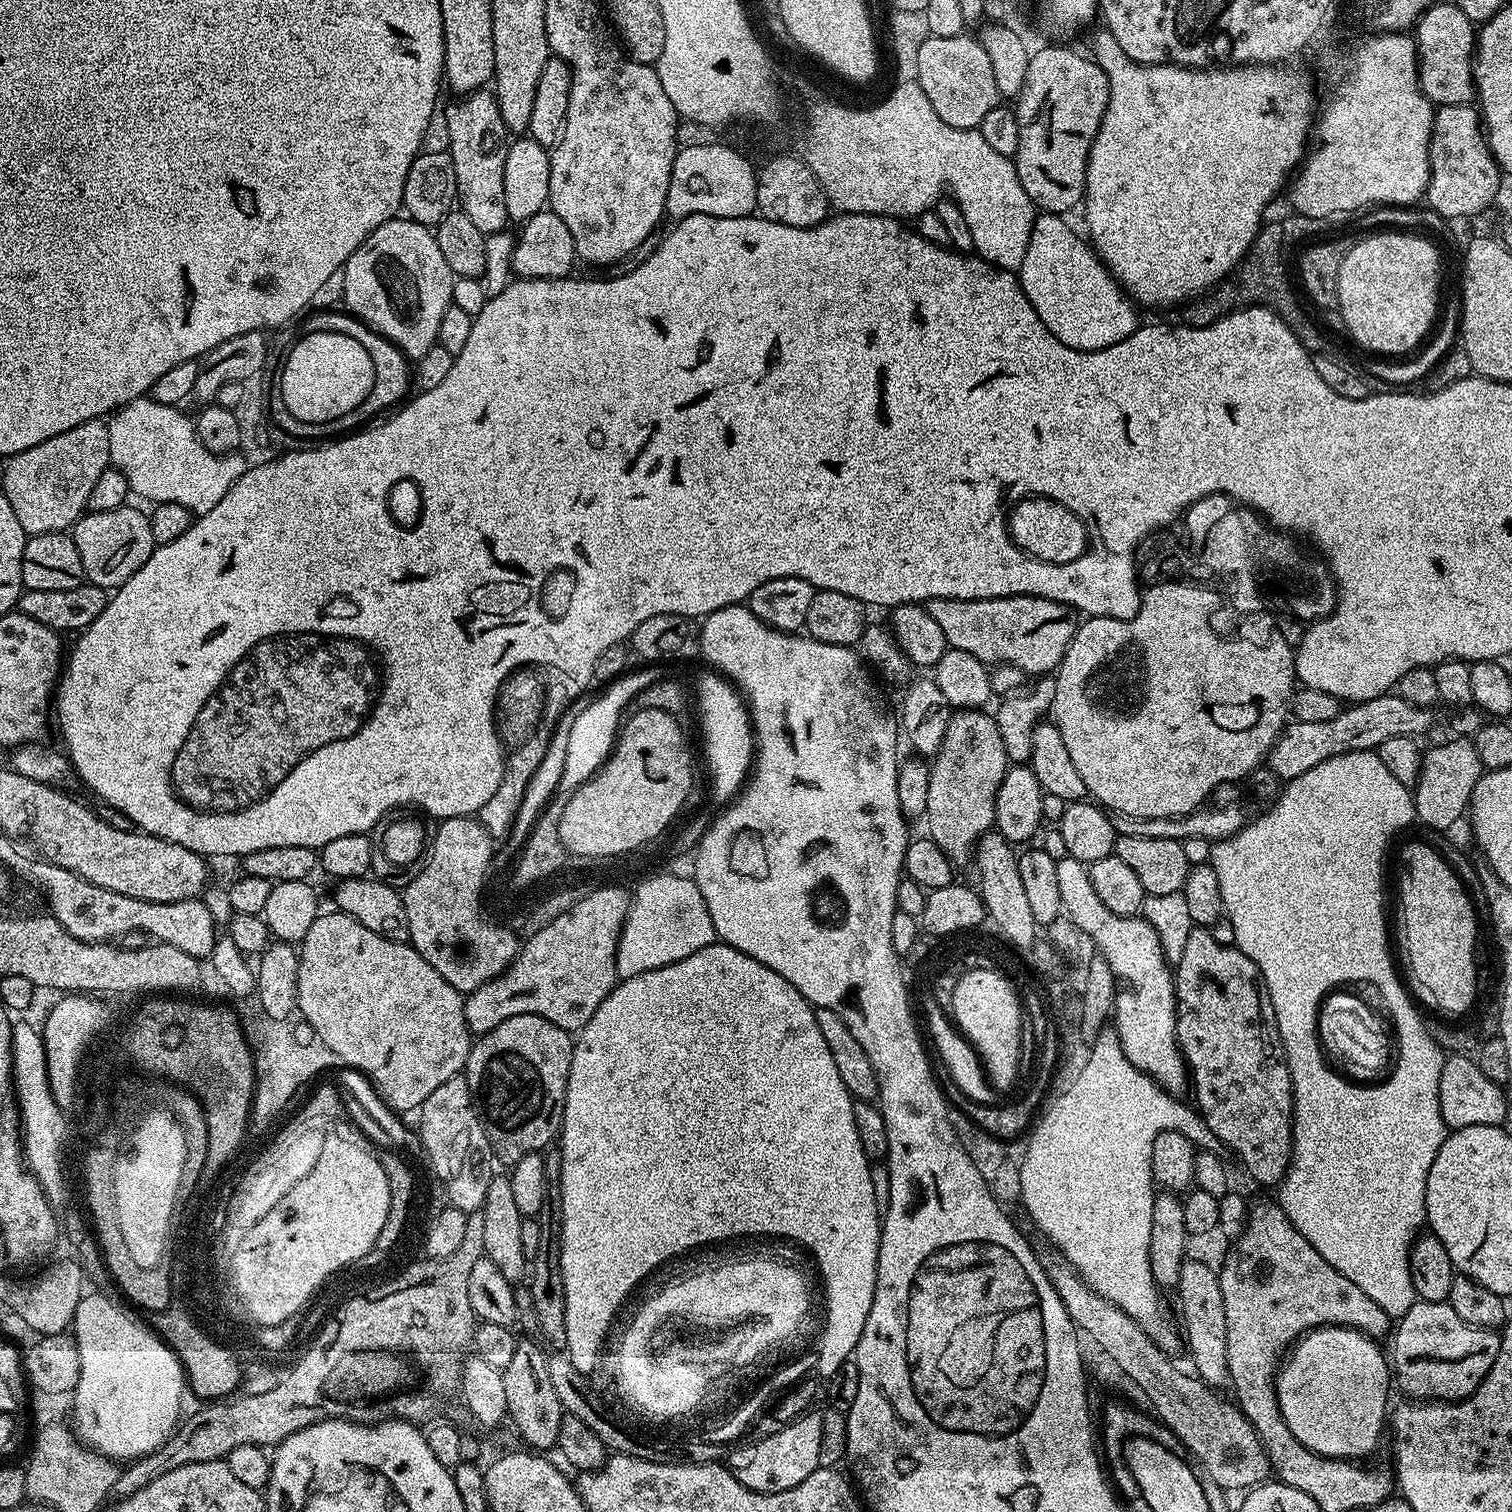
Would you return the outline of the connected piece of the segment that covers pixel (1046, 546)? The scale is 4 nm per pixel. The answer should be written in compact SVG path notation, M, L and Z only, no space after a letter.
M1030 496L1016 501L1007 513L1008 535L1012 543L1017 544L1041 564L1065 564L1074 562L1090 547L1088 527L1080 521L1078 514L1071 512L1056 500L1044 496Z

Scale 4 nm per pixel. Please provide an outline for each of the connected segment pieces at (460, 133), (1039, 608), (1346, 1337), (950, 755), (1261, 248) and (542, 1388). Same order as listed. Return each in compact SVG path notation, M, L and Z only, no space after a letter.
M481 90L479 92L470 92L459 97L457 104L452 104L445 114L444 120L448 123L448 145L446 151L452 157L454 162L454 178L456 179L456 199L458 201L459 211L466 214L466 218L470 218L470 222L474 222L474 226L478 226L478 230L485 234L493 232L502 232L509 227L510 219L507 214L505 187L503 185L503 167L506 166L507 150L510 143L510 133L506 122L502 122L502 110L498 110L498 102L496 101L495 91Z
M1037 596L985 600L938 598L927 601L926 607L930 618L946 634L949 648L964 650L988 666L1009 664L1021 668L1025 674L1055 673L1078 627L1077 613L1067 604Z
M1329 1326L1326 1328L1313 1328L1311 1332L1305 1332L1303 1336L1297 1339L1296 1343L1288 1349L1283 1357L1282 1363L1276 1374L1276 1397L1278 1398L1278 1406L1282 1418L1286 1422L1286 1426L1290 1426L1290 1434L1294 1434L1294 1438L1298 1438L1298 1442L1302 1442L1302 1446L1306 1446L1311 1452L1317 1452L1320 1456L1332 1456L1336 1460L1359 1461L1360 1456L1368 1456L1376 1448L1376 1439L1380 1436L1380 1431L1385 1431L1386 1417L1390 1412L1390 1403L1388 1404L1388 1384L1390 1388L1390 1360L1384 1352L1379 1348L1377 1341L1371 1336L1367 1336L1364 1332L1359 1332L1357 1328L1337 1328Z
M956 710L951 713L940 749L930 760L930 794L926 798L927 835L948 855L953 865L973 859L980 837L996 822L998 786L1010 761L998 734L995 715L984 710Z
M1280 222L1265 223L1256 235L1256 241L1248 249L1244 259L1240 261L1240 265L1236 267L1236 271L1219 285L1218 290L1209 291L1203 298L1193 299L1183 305L1183 323L1190 325L1191 328L1201 328L1210 326L1214 321L1235 309L1263 306L1278 313L1309 352L1327 353L1329 351L1327 338L1316 329L1315 322L1304 313L1303 306L1296 301L1297 289L1294 284L1294 289L1292 289L1292 284L1288 281L1288 264L1284 261L1284 249L1286 249L1286 244L1282 224Z
M517 1339L514 1358L510 1358L508 1365L502 1369L502 1386L506 1389L507 1419L510 1424L512 1420L517 1434L528 1443L525 1445L536 1450L548 1450L544 1448L552 1450L556 1448L558 1426L562 1426L562 1418L566 1413L558 1402L558 1394L554 1394L554 1382L550 1382L548 1356L543 1352L545 1349L535 1339L533 1340Z

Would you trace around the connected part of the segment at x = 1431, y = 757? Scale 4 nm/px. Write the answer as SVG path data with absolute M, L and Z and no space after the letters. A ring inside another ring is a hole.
M1464 736L1440 744L1423 753L1420 763L1420 774L1413 789L1416 817L1419 823L1444 832L1454 825L1467 811L1471 803L1474 786L1483 776L1481 759L1471 739Z

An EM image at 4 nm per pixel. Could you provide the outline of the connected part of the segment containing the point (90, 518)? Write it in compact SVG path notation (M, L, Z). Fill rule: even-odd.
M131 506L105 512L89 511L76 521L70 535L74 546L78 546L87 583L97 584L105 590L119 589L144 565L152 549L157 547L149 513L139 512Z

